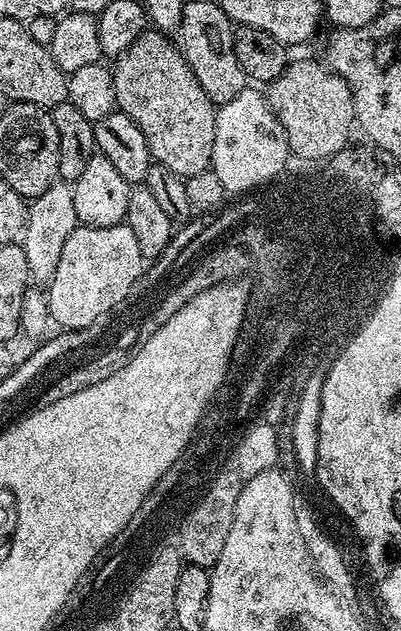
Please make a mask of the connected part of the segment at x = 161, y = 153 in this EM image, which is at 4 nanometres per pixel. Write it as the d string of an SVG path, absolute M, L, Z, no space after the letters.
M146 29L125 52L116 56L112 64L113 84L115 85L116 110L122 111L147 137L147 147L154 164L171 169L171 173L187 180L195 173L210 170L211 147L215 145L215 117L217 107L203 93L199 77L191 73L191 65L181 56L181 48L166 32Z

